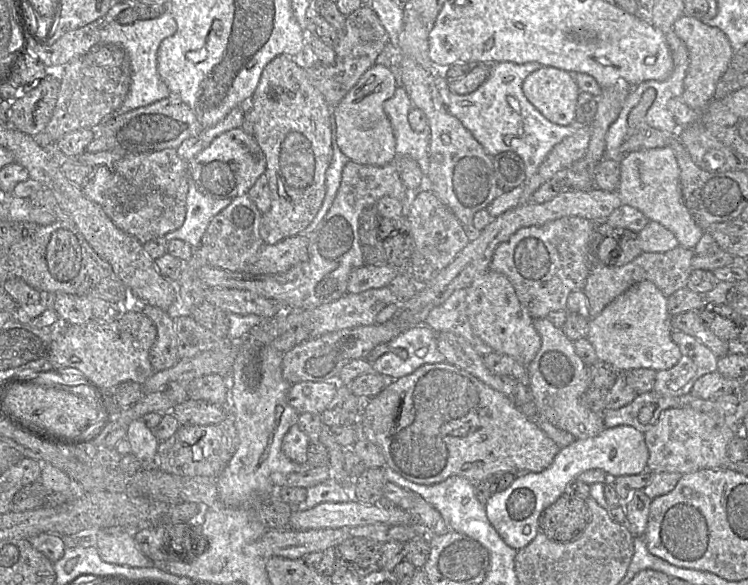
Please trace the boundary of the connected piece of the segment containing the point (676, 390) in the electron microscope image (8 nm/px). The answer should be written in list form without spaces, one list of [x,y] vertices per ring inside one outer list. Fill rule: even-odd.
[[[673,330],[671,338],[680,349],[681,359],[672,368],[656,372],[653,392],[677,397],[689,394],[701,376],[716,372],[718,357],[691,335]]]

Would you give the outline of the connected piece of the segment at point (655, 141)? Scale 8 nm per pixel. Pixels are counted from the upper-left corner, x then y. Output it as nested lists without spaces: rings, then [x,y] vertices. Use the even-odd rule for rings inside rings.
[[[655,89],[646,90],[641,101],[631,110],[628,117],[628,132],[620,146],[621,155],[640,149],[666,147],[672,143],[672,137],[677,137],[677,135],[655,129],[646,122],[647,111],[655,97]]]

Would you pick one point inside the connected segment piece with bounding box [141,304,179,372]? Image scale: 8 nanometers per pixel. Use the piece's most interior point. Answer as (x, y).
(163, 354)

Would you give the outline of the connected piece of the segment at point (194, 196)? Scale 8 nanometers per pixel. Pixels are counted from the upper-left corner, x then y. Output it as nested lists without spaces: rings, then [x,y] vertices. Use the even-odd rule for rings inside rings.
[[[191,184],[186,198],[186,214],[182,226],[165,235],[167,241],[182,240],[193,248],[200,245],[210,221],[228,207],[232,199],[213,199]]]

